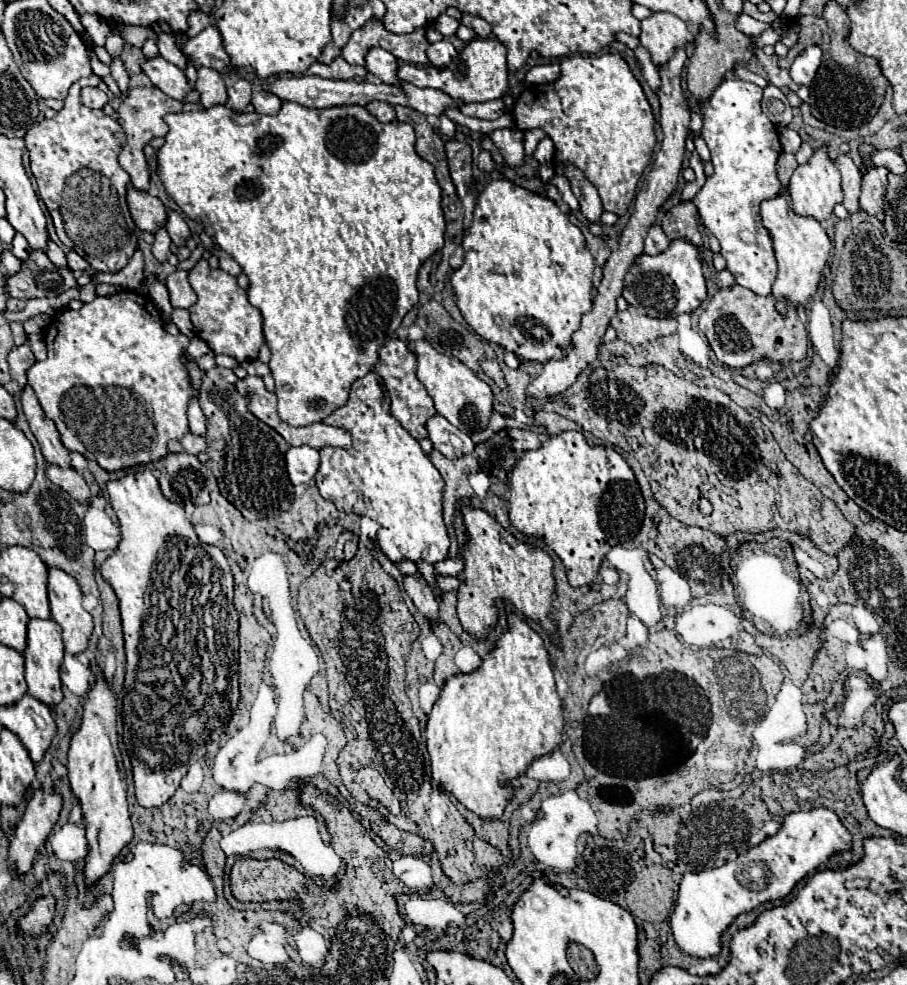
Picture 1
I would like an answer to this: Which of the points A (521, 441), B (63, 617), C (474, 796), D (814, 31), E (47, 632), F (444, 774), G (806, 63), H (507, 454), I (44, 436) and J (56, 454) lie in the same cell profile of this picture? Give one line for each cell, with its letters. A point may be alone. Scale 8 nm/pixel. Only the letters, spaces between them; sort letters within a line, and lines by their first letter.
A
B
C F
D
E
G
H
I J

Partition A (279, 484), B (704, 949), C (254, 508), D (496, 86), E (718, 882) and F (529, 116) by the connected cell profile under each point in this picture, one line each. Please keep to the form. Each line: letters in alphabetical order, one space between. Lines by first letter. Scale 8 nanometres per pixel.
A C
B E
D
F

